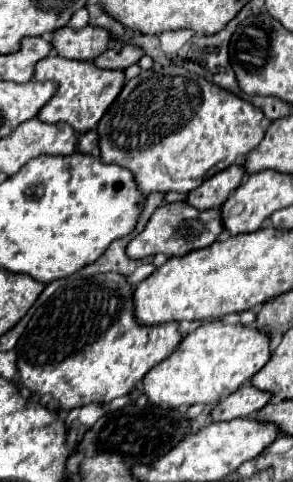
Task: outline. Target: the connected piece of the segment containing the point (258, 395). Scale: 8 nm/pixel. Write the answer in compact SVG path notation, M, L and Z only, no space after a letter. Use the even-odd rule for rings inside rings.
M251 382L243 384L237 392L227 396L225 400L219 402L219 406L211 412L213 420L233 420L233 418L245 418L257 414L267 402L271 400L269 392L263 392L255 388Z

